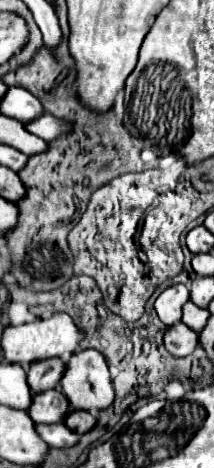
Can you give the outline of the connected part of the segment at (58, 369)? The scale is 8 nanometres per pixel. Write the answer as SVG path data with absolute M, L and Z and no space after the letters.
M60 357L32 361L26 371L30 391L42 393L44 389L56 389L62 371L64 371L64 361Z

